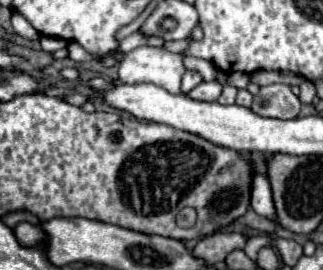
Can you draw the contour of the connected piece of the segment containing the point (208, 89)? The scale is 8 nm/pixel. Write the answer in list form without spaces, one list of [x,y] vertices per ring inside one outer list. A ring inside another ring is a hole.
[[[211,80],[211,82],[201,82],[199,86],[195,86],[187,96],[193,100],[203,100],[203,102],[215,102],[221,94],[221,84]]]

